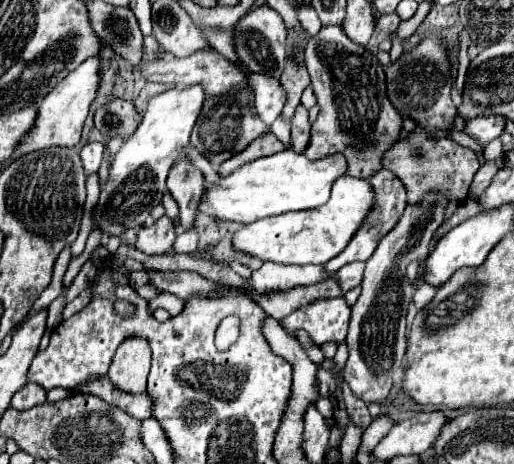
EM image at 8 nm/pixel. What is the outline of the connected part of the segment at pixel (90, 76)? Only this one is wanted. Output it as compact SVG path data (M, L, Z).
M96 54L88 60L84 60L76 70L72 70L38 106L38 118L36 118L36 126L30 130L28 138L24 138L24 142L20 144L20 150L16 150L16 158L32 152L32 150L42 150L42 148L50 148L50 146L66 146L66 148L76 148L80 142L80 132L84 126L84 120L88 116L90 104L96 100L98 96L98 88L100 88L100 70L102 70L102 56Z

